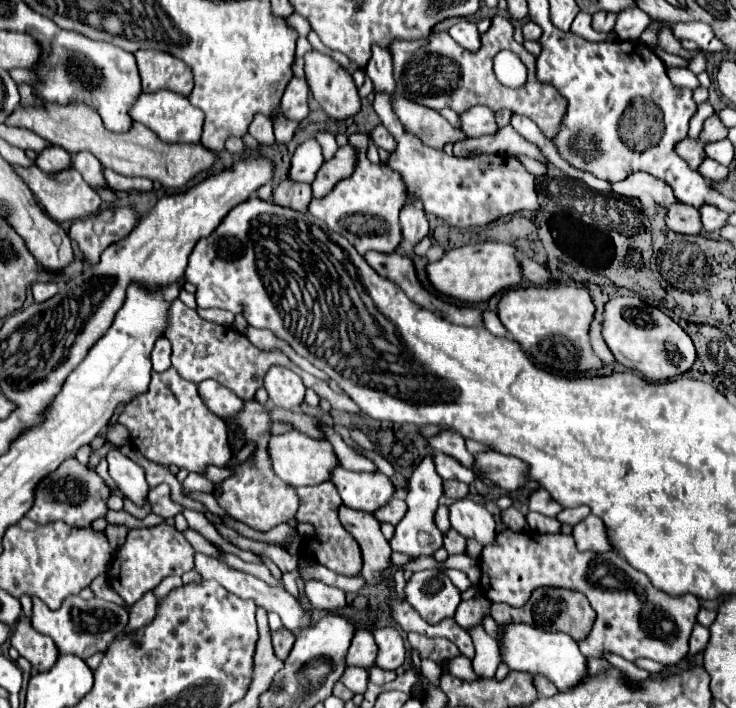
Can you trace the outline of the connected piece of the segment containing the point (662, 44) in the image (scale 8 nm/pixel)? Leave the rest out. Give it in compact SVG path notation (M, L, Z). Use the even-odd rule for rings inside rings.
M662 28L662 30L660 30L658 48L664 48L664 50L668 50L668 52L672 52L672 54L678 54L678 56L682 56L682 58L686 58L686 60L692 60L692 58L696 56L694 52L686 52L686 50L682 48L682 44L672 36L670 28Z

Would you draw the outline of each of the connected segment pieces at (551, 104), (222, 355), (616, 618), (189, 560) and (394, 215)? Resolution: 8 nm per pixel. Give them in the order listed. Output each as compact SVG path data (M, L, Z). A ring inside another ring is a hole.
M496 16L492 20L490 30L482 36L482 48L478 52L468 52L460 48L446 32L432 32L430 38L420 42L396 40L390 46L390 54L394 60L394 78L396 78L398 96L404 96L416 104L434 110L442 110L450 106L456 112L464 112L476 104L488 106L494 112L508 108L512 114L522 114L534 120L548 138L554 138L556 132L560 132L560 124L566 112L564 96L552 90L552 84L544 84L536 80L536 72L532 72L532 68L536 66L536 58L522 44L514 40L514 28L510 20L504 16ZM500 50L512 50L522 58L522 62L530 70L530 80L526 88L512 90L496 80L492 70L492 60ZM418 52L420 52L420 60L418 60Z
M180 300L172 302L172 310L170 310L170 326L166 332L166 338L172 344L172 366L180 372L182 378L190 380L190 382L200 382L200 380L216 380L222 386L230 388L236 396L240 396L242 400L250 400L258 388L262 388L262 378L266 376L268 368L272 366L282 366L288 368L292 372L296 372L306 388L312 388L318 398L326 398L334 410L342 410L342 412L350 412L350 414L360 414L360 408L356 408L356 404L346 396L346 394L338 394L332 392L330 386L324 380L314 378L312 374L300 370L296 364L292 364L282 352L262 352L258 350L246 336L242 336L240 332L202 320L196 310L188 308L186 304L182 304Z
M502 530L496 536L496 544L482 550L480 568L480 586L486 598L492 602L522 607L530 594L542 586L582 592L598 614L588 636L578 642L584 656L600 658L602 650L608 650L630 662L650 658L662 666L676 666L688 654L688 638L700 610L698 598L692 594L668 596L666 592L654 588L648 576L632 568L616 552L580 552L572 536L566 534L518 534L512 530Z
M162 522L152 528L138 528L128 530L126 542L118 548L108 572L106 580L116 590L116 594L132 606L138 602L146 592L154 590L160 580L166 576L182 576L194 566L194 548L184 540L182 532L178 532L172 524Z
M350 134L348 136L350 146L360 148L356 152L356 168L354 172L340 180L336 188L322 200L312 200L308 210L318 220L326 222L330 230L340 232L344 238L354 244L354 248L360 254L366 254L368 250L376 252L394 252L402 244L402 232L400 232L400 220L398 214L406 202L406 188L402 176L384 166L384 164L372 164L366 156L368 150L368 134Z

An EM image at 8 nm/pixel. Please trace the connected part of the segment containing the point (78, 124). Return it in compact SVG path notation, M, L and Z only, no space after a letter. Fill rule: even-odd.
M42 100L40 106L18 106L12 116L8 116L6 126L26 128L48 140L54 146L62 146L68 154L78 154L82 150L92 152L104 168L110 168L124 176L144 176L158 180L168 188L182 188L202 170L208 170L216 156L202 144L168 144L162 142L148 126L132 122L128 132L116 134L104 128L100 114L86 104L56 104Z

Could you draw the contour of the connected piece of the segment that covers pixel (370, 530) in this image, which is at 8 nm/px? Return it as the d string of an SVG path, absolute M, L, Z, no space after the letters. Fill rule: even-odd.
M340 506L340 522L344 524L344 528L356 538L356 542L360 544L362 550L362 558L364 558L364 568L362 568L362 576L368 584L378 584L382 582L380 572L390 564L390 554L392 548L388 544L388 540L382 536L380 532L380 522L368 514L368 512L360 512L360 510L352 510L348 506Z

